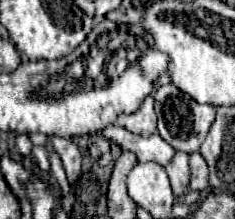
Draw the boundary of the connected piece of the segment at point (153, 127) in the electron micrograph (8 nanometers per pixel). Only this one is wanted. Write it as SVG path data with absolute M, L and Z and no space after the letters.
M147 96L143 100L143 104L139 106L139 110L135 110L131 114L121 114L117 118L117 124L139 136L155 134L157 132L157 116L153 110L153 96Z

